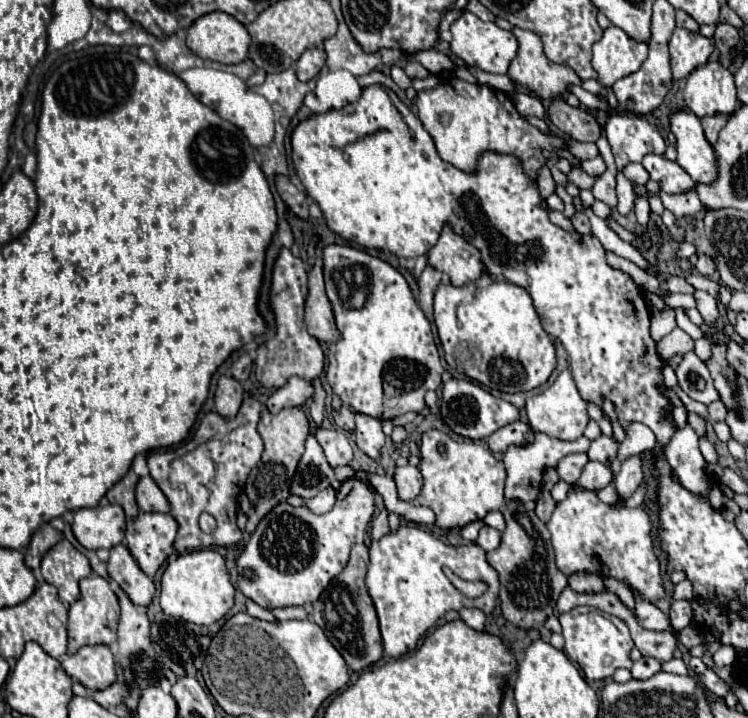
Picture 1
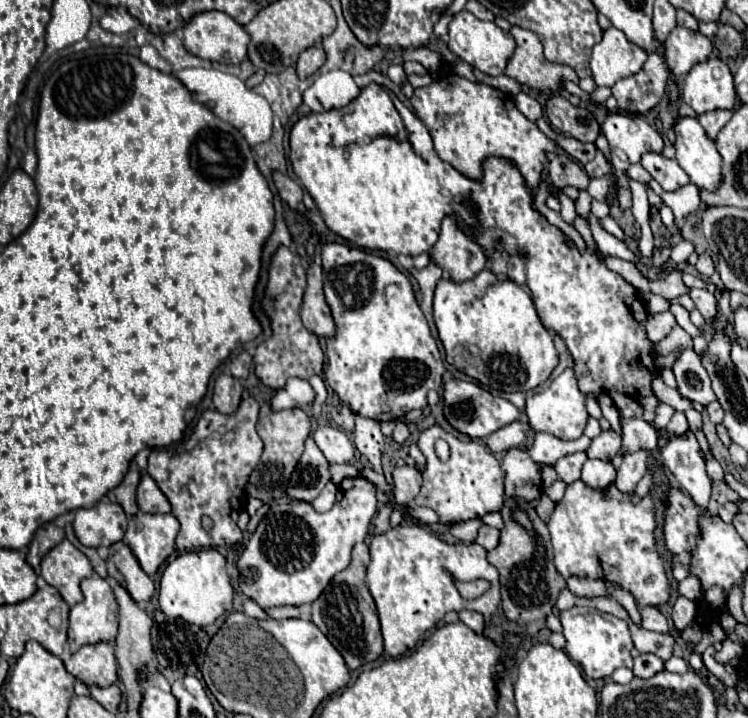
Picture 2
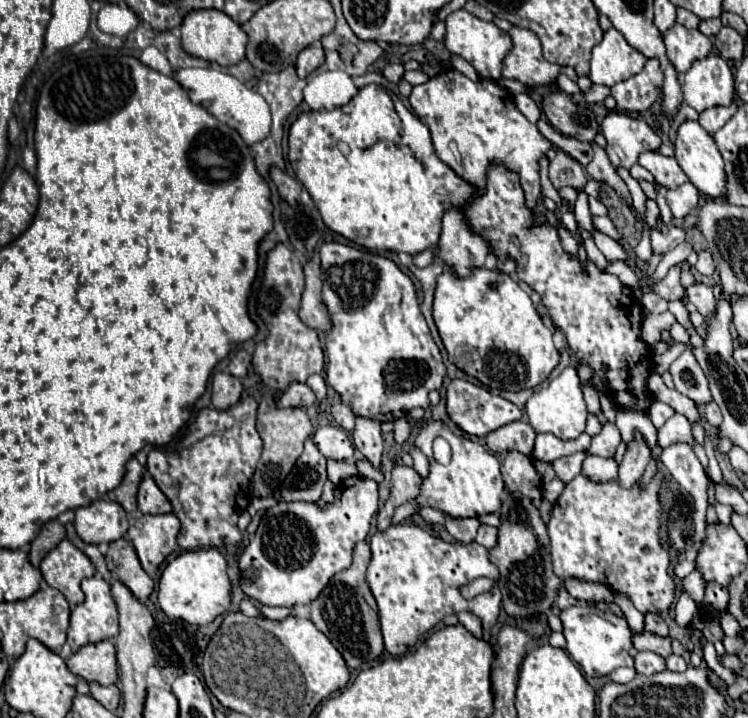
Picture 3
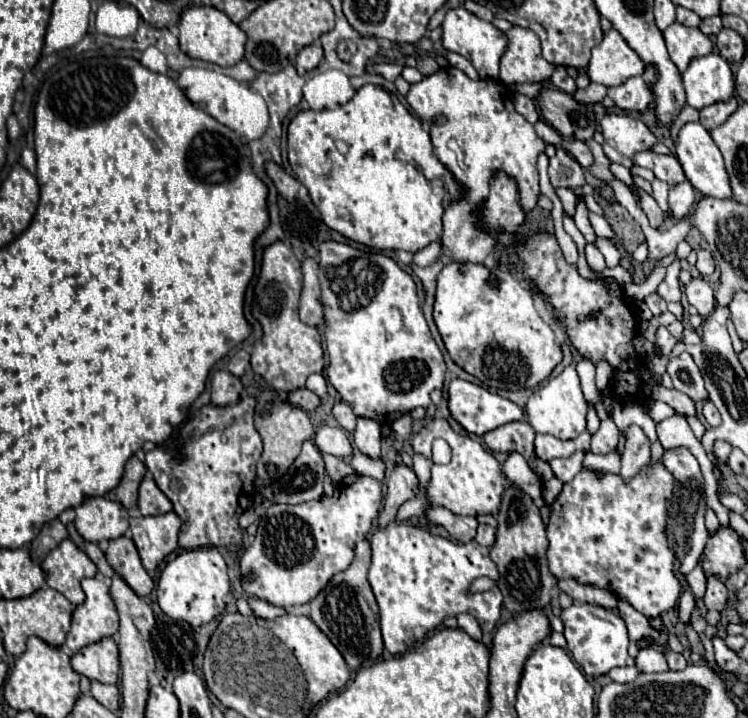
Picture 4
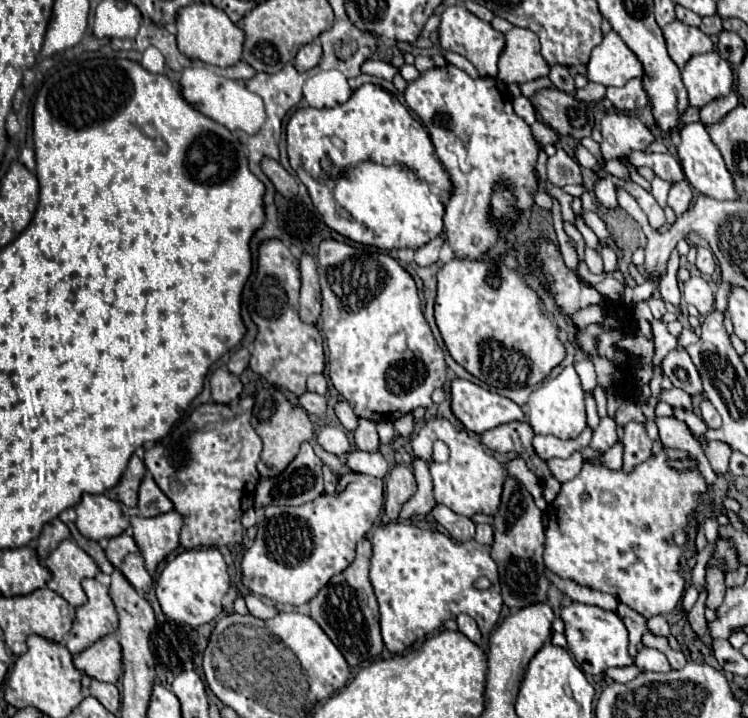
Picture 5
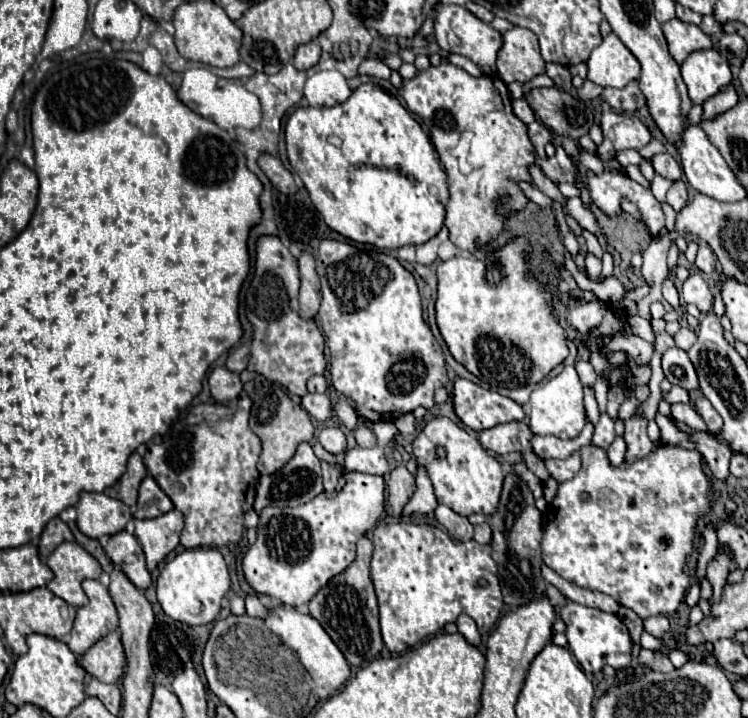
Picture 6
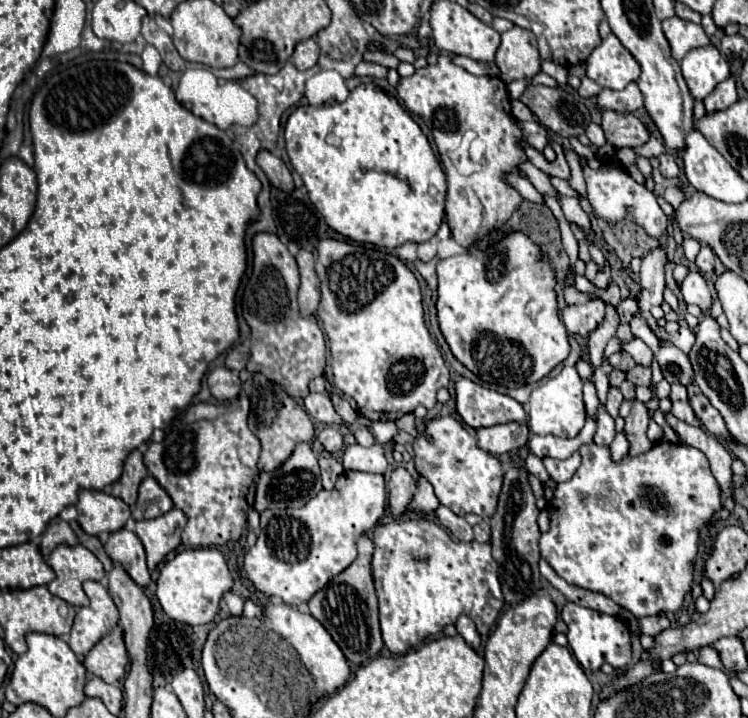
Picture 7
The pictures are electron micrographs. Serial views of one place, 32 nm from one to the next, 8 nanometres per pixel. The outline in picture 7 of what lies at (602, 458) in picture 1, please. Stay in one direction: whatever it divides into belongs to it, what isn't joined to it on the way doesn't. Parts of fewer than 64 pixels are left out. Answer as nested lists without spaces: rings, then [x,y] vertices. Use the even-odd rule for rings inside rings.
[[[598,404],[598,430],[596,430],[594,442],[602,444],[602,446],[608,446],[608,444],[612,444],[614,434],[616,434],[614,418],[606,412],[606,406],[604,404]]]

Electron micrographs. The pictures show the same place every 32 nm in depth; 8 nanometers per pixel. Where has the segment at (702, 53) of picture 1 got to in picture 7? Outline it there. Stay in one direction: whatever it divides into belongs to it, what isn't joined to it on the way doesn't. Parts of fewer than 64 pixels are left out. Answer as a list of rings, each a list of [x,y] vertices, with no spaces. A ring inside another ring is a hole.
[[[678,16],[666,18],[662,22],[662,30],[664,30],[664,34],[670,42],[672,54],[678,62],[682,60],[682,54],[686,54],[686,50],[692,50],[694,46],[706,46],[706,42],[710,42],[710,38],[706,36],[706,32],[702,30],[700,24],[680,20]]]

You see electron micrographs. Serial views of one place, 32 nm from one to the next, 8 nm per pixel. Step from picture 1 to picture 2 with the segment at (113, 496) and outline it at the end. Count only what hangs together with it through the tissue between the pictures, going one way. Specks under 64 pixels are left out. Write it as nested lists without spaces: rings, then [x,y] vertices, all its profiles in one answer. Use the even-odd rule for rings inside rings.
[[[130,462],[130,468],[128,468],[128,474],[124,476],[124,480],[108,492],[108,498],[112,502],[118,502],[126,514],[136,514],[138,512],[138,506],[136,506],[136,486],[140,482],[140,472],[138,472],[138,466],[136,462]]]

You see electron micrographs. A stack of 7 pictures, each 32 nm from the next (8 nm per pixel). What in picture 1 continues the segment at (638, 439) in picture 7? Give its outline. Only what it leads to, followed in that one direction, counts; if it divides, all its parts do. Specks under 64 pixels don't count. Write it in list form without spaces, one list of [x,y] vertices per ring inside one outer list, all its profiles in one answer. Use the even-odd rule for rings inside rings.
[[[642,454],[630,456],[622,462],[622,468],[616,476],[616,490],[622,498],[630,498],[634,494],[634,490],[638,488],[640,480],[644,478],[644,462],[642,462]]]

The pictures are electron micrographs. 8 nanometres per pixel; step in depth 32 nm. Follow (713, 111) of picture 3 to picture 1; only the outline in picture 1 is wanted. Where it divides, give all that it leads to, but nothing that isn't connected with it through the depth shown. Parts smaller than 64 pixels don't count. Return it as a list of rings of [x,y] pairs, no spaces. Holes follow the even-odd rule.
[[[712,114],[712,116],[704,116],[700,118],[702,122],[702,128],[704,128],[704,134],[708,138],[710,144],[716,144],[716,138],[718,138],[718,132],[724,128],[724,124],[728,122],[730,114]]]

